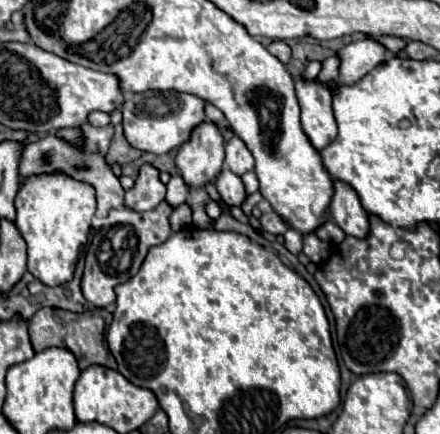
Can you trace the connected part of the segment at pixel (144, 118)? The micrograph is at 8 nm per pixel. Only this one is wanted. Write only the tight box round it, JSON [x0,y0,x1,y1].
[122,91,204,153]

